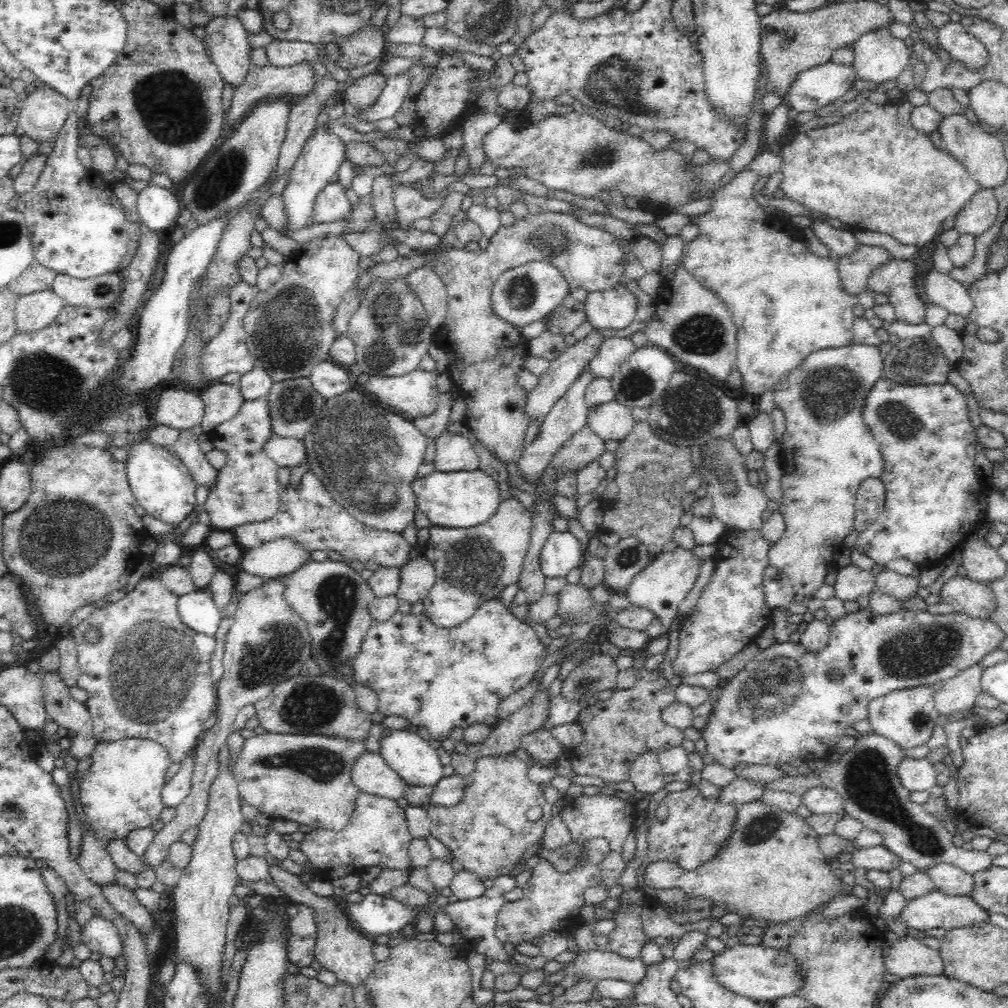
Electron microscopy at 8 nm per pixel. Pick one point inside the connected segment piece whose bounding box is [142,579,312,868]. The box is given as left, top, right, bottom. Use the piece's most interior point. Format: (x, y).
(268, 642)

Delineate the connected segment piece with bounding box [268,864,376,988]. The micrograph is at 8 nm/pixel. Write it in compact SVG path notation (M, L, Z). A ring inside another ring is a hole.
M280 864L268 866L268 874L269 880L284 891L292 904L299 903L314 909L314 923L316 923L316 933L318 933L314 947L315 960L320 963L322 968L332 971L340 982L350 984L353 988L358 984L364 984L370 978L374 964L376 964L373 940L351 924L345 910L338 906L338 902L330 897L315 894L300 881L298 876L282 869Z

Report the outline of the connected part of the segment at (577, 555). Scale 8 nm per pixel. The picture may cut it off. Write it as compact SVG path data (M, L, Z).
M570 531L552 532L549 534L546 544L542 546L541 552L541 570L547 578L566 577L570 571L581 567L581 558L583 556L582 546L578 538Z

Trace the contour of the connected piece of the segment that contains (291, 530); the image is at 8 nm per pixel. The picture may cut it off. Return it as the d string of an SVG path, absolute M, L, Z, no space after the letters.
M311 471L304 474L301 482L299 489L294 489L288 484L280 490L280 508L274 516L262 522L235 527L236 544L242 550L260 546L278 537L294 537L304 545L304 548L310 549L318 556L321 556L324 550L331 549L340 553L346 562L366 563L372 560L384 567L402 568L411 561L412 545L402 537L401 533L376 530L356 520L342 505L330 497L324 484Z

